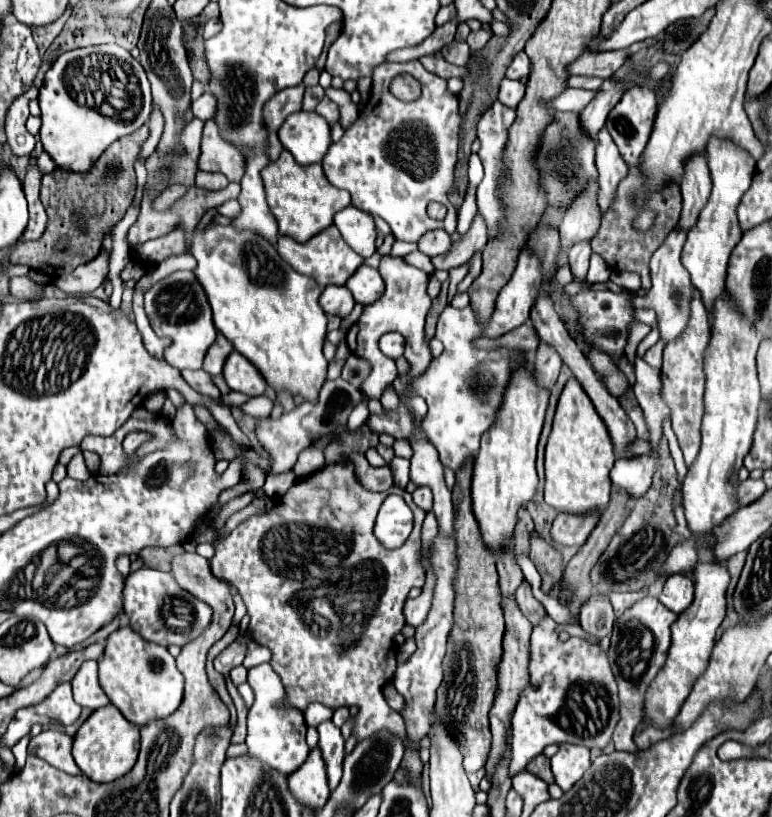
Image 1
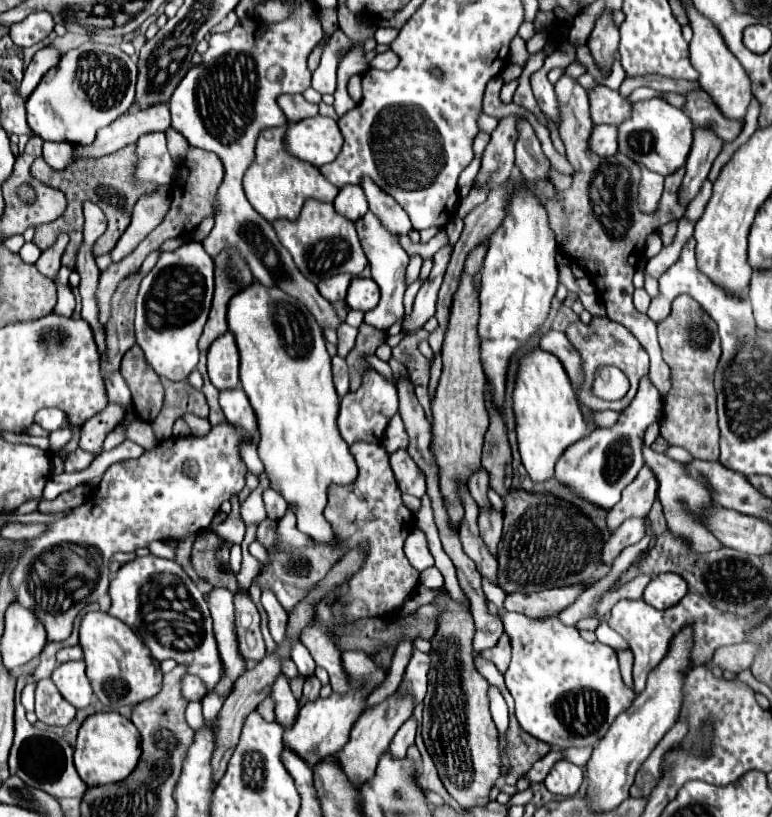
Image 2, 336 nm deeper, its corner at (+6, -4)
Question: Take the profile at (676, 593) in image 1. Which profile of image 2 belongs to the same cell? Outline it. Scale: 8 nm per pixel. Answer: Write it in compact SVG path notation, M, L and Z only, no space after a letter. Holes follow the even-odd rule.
M661 573L647 585L643 601L655 609L669 609L687 595L687 583L677 573Z

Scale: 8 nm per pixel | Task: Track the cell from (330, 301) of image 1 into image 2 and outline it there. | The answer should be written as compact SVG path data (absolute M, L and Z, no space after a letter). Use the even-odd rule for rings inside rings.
M343 273L343 275L335 275L335 277L329 277L329 279L323 279L319 281L319 293L329 301L329 303L337 303L337 301L343 301L345 295L347 295L347 287L349 287L349 281L353 277Z

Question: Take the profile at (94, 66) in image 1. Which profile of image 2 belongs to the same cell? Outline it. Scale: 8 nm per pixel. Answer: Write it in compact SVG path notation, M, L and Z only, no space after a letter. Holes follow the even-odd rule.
M83 43L79 49L61 55L59 65L43 75L41 85L27 101L27 123L43 141L89 145L101 127L129 111L135 99L135 81L137 67L119 47Z

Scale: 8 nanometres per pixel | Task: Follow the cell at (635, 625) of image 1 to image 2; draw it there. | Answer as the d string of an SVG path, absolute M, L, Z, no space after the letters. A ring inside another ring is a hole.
M687 593L675 607L665 609L665 611L657 611L655 607L647 605L643 599L637 599L637 601L621 599L611 609L611 617L609 617L607 623L613 631L617 631L629 643L629 649L635 657L635 663L633 663L633 691L635 693L641 693L645 689L647 673L667 655L669 641L687 623L693 627L693 637L695 637L693 667L699 665L699 663L711 661L713 651L717 647L735 645L735 643L741 643L745 639L745 635L743 635L745 619L743 617L737 617L737 615L731 615L731 613L721 613L719 609L715 609L711 603L707 603L703 597L699 597L695 593Z

